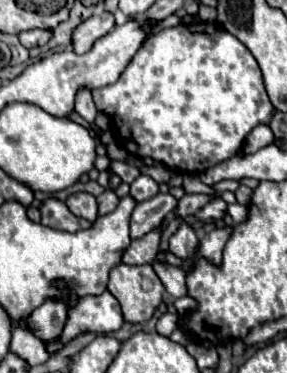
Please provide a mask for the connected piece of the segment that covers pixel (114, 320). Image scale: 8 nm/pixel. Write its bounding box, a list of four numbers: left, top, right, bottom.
[47,292,123,352]

